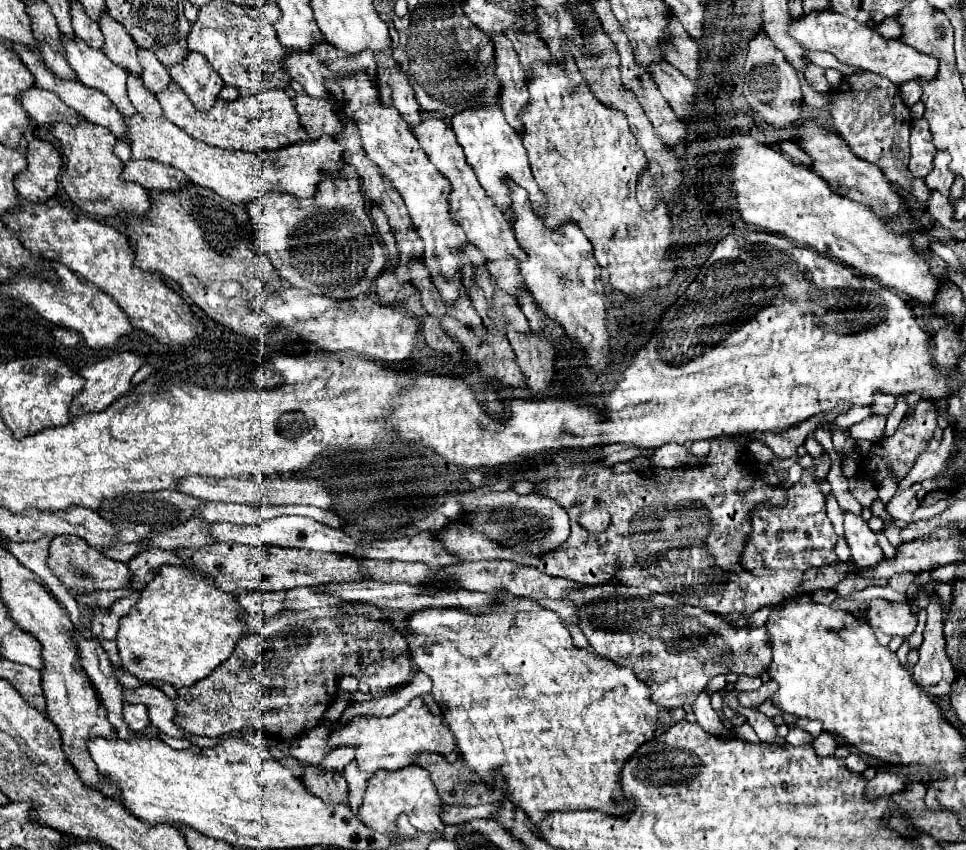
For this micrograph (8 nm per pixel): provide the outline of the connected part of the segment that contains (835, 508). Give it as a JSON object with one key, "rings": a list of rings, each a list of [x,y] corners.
{"rings":[[[830,495],[830,497],[826,497],[828,501],[828,505],[826,505],[826,511],[828,511],[828,517],[830,517],[830,521],[832,521],[832,525],[834,525],[834,531],[840,535],[840,537],[844,537],[844,511],[840,509],[840,505],[838,505],[838,501],[834,499],[834,495]]]}

